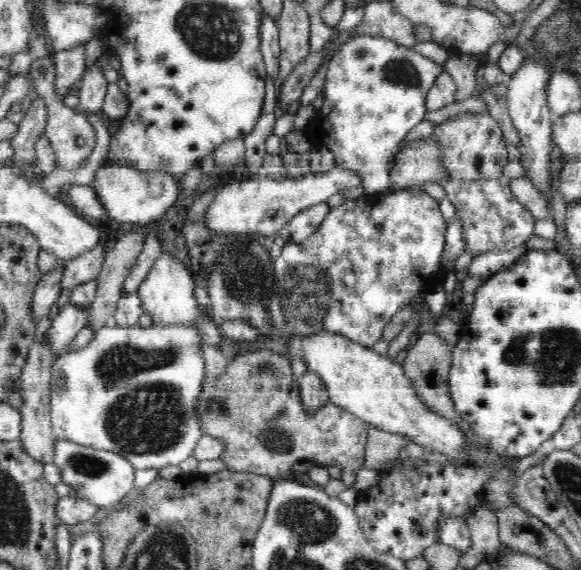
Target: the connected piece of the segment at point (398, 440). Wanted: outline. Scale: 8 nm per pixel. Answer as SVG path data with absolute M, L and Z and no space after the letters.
M370 426L367 432L363 467L380 472L385 465L388 465L394 458L398 458L400 448L409 441L406 436L393 433L384 434L380 429Z

